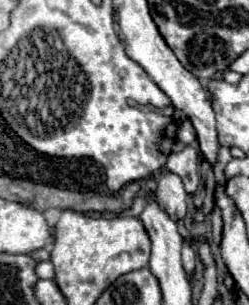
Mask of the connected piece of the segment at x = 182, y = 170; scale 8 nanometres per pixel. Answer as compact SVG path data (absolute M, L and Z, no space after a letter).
M185 147L181 153L171 153L169 161L165 165L167 171L171 171L171 173L181 177L183 187L187 189L189 195L193 195L197 191L197 185L199 185L197 161L199 161L197 151L193 147Z

